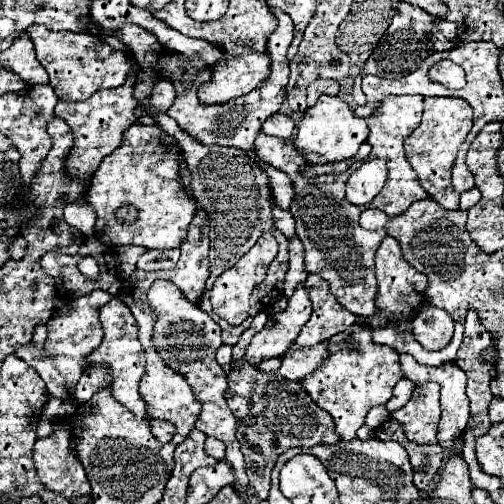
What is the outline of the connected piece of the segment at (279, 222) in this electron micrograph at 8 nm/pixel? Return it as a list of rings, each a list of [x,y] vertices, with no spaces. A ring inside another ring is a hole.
[[[272,202],[272,214],[274,214],[274,222],[276,226],[280,228],[280,232],[290,240],[292,236],[296,236],[296,230],[294,230],[294,218],[290,214],[290,210],[282,210],[280,206],[276,206]]]

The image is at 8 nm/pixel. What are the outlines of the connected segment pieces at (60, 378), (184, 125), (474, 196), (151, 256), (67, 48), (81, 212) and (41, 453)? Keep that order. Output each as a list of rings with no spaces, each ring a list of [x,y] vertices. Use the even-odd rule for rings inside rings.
[[[94,290],[82,298],[68,302],[66,314],[56,314],[54,318],[50,318],[50,322],[48,322],[50,330],[48,330],[46,346],[42,350],[38,350],[34,344],[26,344],[14,352],[18,358],[22,358],[28,366],[32,366],[38,372],[38,376],[46,382],[50,396],[62,398],[62,400],[74,398],[74,386],[76,386],[80,374],[86,370],[86,358],[102,342],[102,326],[100,326],[98,310],[100,310],[100,306],[104,306],[110,300],[112,300],[112,296],[108,292]]]
[[[270,8],[270,10],[278,20],[278,28],[268,40],[268,56],[272,60],[272,74],[268,80],[264,80],[250,94],[244,94],[240,98],[232,98],[230,102],[224,102],[224,104],[202,104],[198,100],[198,86],[202,82],[210,82],[210,70],[208,68],[202,68],[198,72],[196,82],[192,82],[190,86],[182,86],[182,70],[186,70],[186,60],[182,60],[174,54],[170,58],[162,58],[156,66],[156,70],[164,78],[170,78],[170,82],[174,82],[174,86],[178,86],[178,98],[174,98],[174,102],[168,110],[168,116],[172,116],[184,132],[188,132],[192,138],[196,138],[204,146],[220,144],[220,146],[232,146],[238,150],[252,150],[254,138],[260,132],[264,120],[268,116],[272,116],[274,112],[278,112],[282,102],[284,102],[284,90],[286,90],[288,76],[290,76],[290,60],[286,58],[286,52],[288,52],[288,46],[292,42],[294,26],[292,26],[292,20],[286,12],[276,10],[276,8]]]
[[[472,188],[472,190],[468,190],[468,192],[464,192],[460,196],[460,208],[462,210],[470,210],[478,200],[480,200],[480,190],[478,188]]]
[[[148,250],[138,258],[140,270],[170,270],[176,266],[180,250]]]
[[[30,26],[28,34],[36,46],[36,58],[50,76],[50,86],[60,100],[86,100],[96,90],[118,88],[134,70],[124,50],[114,50],[102,36],[88,32],[52,32],[46,26]]]
[[[82,198],[82,202],[72,202],[70,206],[66,206],[64,218],[70,226],[80,230],[84,236],[92,236],[92,230],[94,230],[94,224],[96,224],[96,214],[90,208],[86,198]]]
[[[62,424],[56,428],[56,434],[36,440],[34,464],[44,486],[53,492],[66,498],[90,492],[84,468],[70,452],[70,430]]]

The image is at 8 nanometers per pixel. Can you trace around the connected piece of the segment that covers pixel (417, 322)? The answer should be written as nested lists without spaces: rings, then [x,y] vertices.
[[[428,304],[414,318],[412,334],[422,348],[442,350],[452,338],[452,318],[444,310]]]

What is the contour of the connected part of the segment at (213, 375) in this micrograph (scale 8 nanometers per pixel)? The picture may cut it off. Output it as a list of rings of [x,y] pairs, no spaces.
[[[156,280],[150,290],[148,290],[148,302],[152,306],[152,310],[158,316],[158,322],[154,326],[154,344],[158,348],[158,354],[162,356],[162,360],[178,370],[182,376],[186,376],[186,380],[190,382],[196,398],[202,402],[202,412],[196,420],[196,428],[200,432],[204,432],[206,436],[212,436],[216,440],[222,440],[226,444],[226,460],[234,470],[236,480],[236,490],[240,494],[246,492],[248,486],[248,476],[244,470],[244,458],[240,452],[240,444],[234,436],[239,422],[234,418],[234,414],[230,412],[228,404],[226,404],[226,374],[222,370],[222,366],[216,362],[216,350],[222,346],[222,338],[220,338],[220,326],[206,314],[202,312],[196,304],[188,302],[184,298],[184,294],[178,290],[178,286],[174,286],[168,280]]]

